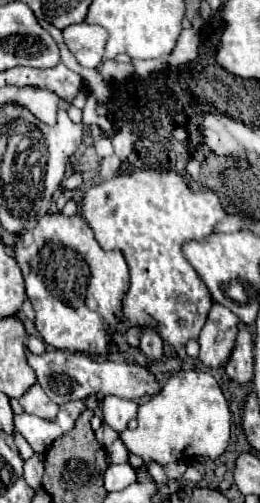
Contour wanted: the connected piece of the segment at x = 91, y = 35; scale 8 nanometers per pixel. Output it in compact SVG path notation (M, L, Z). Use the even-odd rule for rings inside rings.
M80 22L62 30L62 38L68 50L74 54L78 64L86 68L96 68L102 62L106 46L106 30Z

